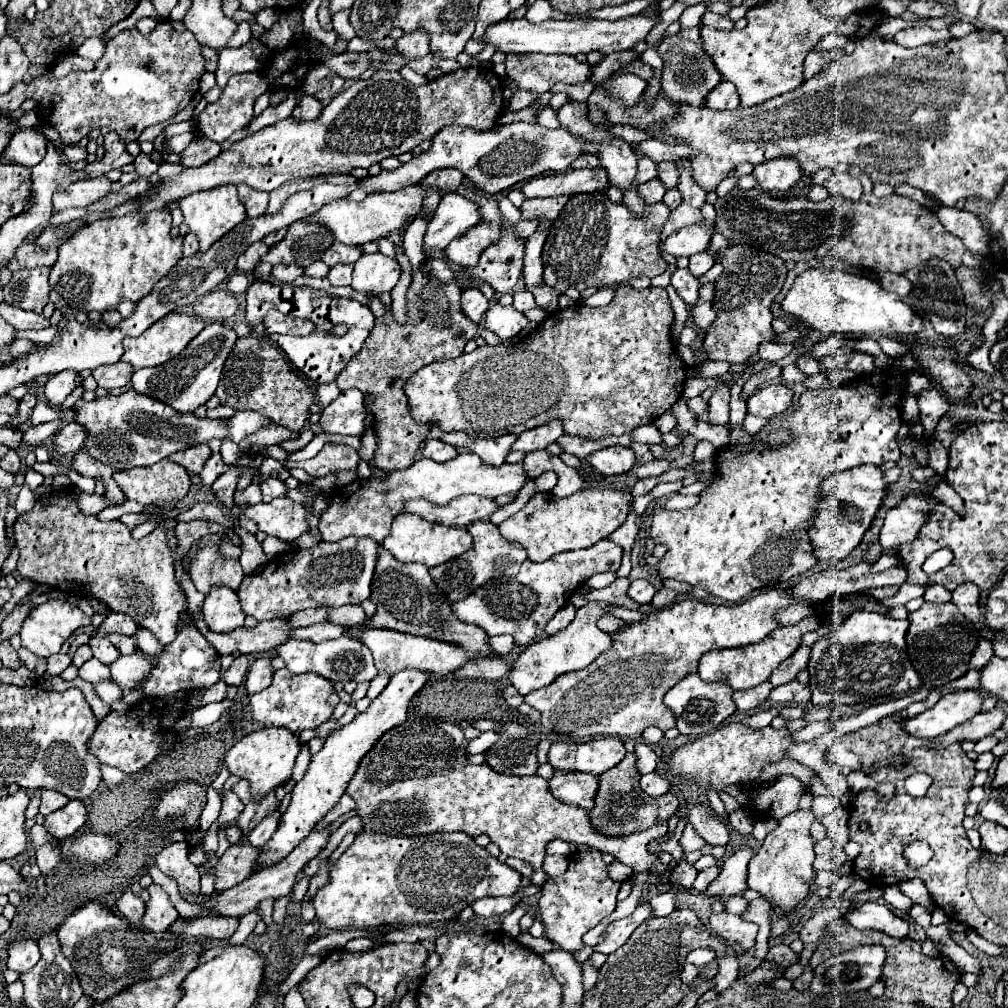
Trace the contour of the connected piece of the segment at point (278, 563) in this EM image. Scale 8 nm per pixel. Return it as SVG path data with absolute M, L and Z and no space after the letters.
M348 536L338 542L320 542L314 548L290 550L266 562L260 572L242 580L238 598L242 610L260 620L286 618L296 610L344 604L362 604L370 596L370 582L376 566L378 544L370 538Z

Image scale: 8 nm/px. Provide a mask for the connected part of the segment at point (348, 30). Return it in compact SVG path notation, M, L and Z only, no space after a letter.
M342 10L340 14L334 14L332 24L334 24L336 34L340 34L346 40L352 40L356 36L356 30L352 30L352 24L348 22L348 14L350 14L350 10Z

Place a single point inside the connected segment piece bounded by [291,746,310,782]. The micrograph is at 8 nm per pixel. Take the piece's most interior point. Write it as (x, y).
(302, 762)

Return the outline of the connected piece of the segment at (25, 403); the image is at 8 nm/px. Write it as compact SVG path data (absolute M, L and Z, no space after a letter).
M26 394L26 396L20 400L20 406L18 406L18 410L20 410L20 412L18 412L18 418L12 418L12 426L16 428L18 424L26 422L34 406L36 406L36 398L34 398L34 396L30 396L30 394Z

